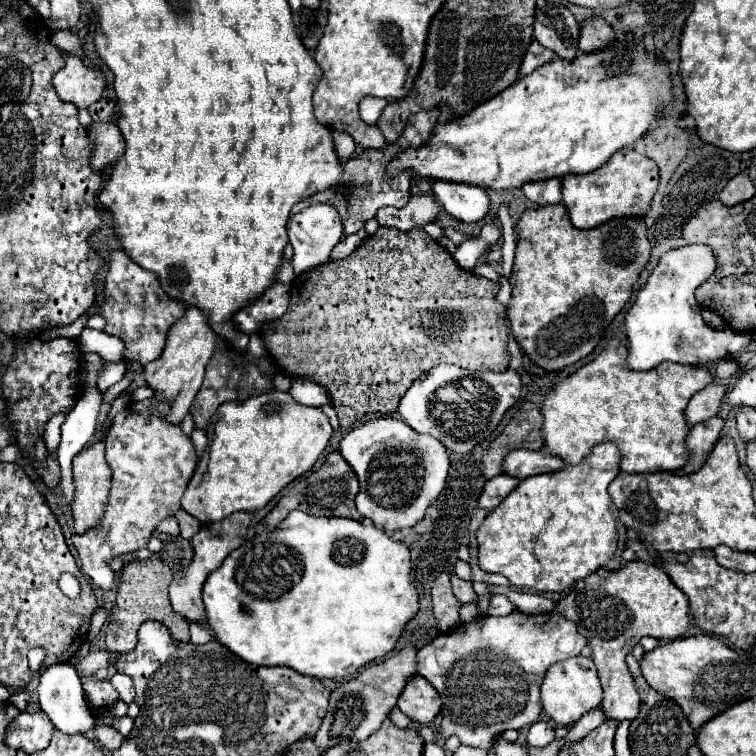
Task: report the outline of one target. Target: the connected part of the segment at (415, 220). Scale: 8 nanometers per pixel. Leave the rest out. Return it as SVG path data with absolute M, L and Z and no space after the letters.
M412 194L404 208L380 208L376 220L380 226L412 230L436 222L442 216L442 206L432 194Z

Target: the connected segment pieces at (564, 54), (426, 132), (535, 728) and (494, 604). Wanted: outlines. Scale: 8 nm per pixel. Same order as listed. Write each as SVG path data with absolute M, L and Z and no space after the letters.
M556 4L536 14L534 40L540 42L544 48L552 50L558 58L572 62L580 54L578 38L580 24L568 8Z
M440 110L416 112L416 114L412 114L412 116L408 118L408 124L410 124L410 126L414 126L414 128L422 134L422 138L424 138L424 140L428 140L428 138L430 138L430 134L432 134L434 124L436 124L436 120L438 120L438 116L440 116Z
M536 722L528 730L527 743L536 748L544 748L554 740L554 726L550 722Z
M496 594L492 596L492 602L488 606L488 616L508 616L512 612L512 606L514 604L506 596Z

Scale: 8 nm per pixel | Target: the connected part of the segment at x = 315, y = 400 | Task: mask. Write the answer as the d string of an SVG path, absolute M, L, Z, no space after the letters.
M292 378L292 388L290 388L290 394L292 398L298 402L298 404L304 404L304 406L326 406L330 404L330 396L328 392L314 380L310 378Z

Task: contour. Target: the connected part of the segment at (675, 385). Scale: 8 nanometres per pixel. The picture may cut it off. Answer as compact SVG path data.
M618 344L618 348L608 348L598 354L596 360L584 364L578 372L558 382L558 388L550 390L544 406L544 426L542 436L546 450L560 456L566 464L578 464L590 454L590 450L600 442L614 442L620 448L622 460L620 470L628 474L648 474L648 472L672 472L688 462L686 436L690 426L686 424L684 410L690 398L712 382L712 374L700 366L682 366L676 362L660 362L658 368L636 372L628 368L628 348Z

